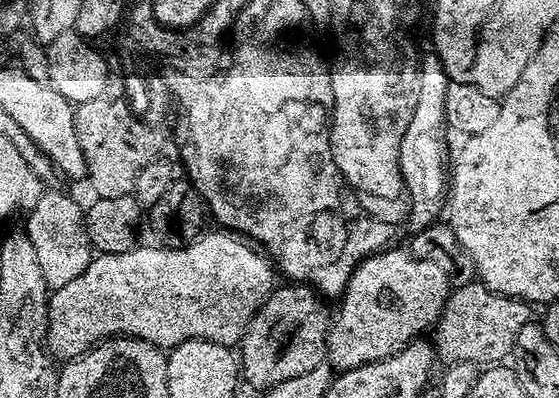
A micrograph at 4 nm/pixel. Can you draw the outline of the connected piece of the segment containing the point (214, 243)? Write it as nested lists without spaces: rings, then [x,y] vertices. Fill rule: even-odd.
[[[228,231],[208,232],[201,232],[196,240],[179,247],[140,243],[130,251],[93,256],[78,279],[70,279],[66,287],[51,290],[46,338],[49,354],[61,362],[72,361],[109,337],[138,337],[165,351],[175,349],[183,341],[213,341],[229,347],[239,346],[251,317],[274,288],[274,265],[247,240]]]

